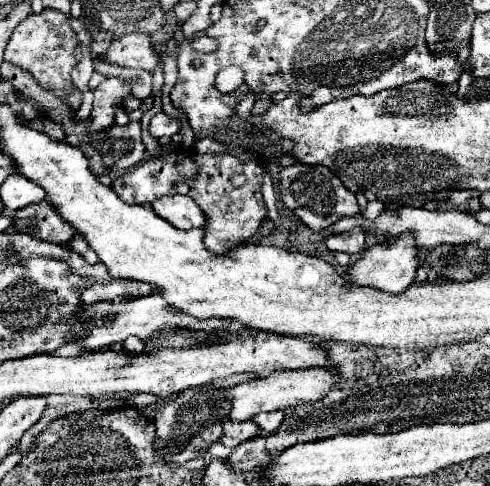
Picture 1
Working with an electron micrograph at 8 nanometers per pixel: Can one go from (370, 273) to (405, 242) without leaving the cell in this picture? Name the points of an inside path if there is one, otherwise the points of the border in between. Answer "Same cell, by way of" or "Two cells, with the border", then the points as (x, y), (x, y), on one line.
Same cell, by way of (381, 273)

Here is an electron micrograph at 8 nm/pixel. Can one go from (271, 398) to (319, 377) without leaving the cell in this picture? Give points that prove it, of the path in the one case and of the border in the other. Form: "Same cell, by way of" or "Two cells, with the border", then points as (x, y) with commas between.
Same cell, by way of (277, 396)

